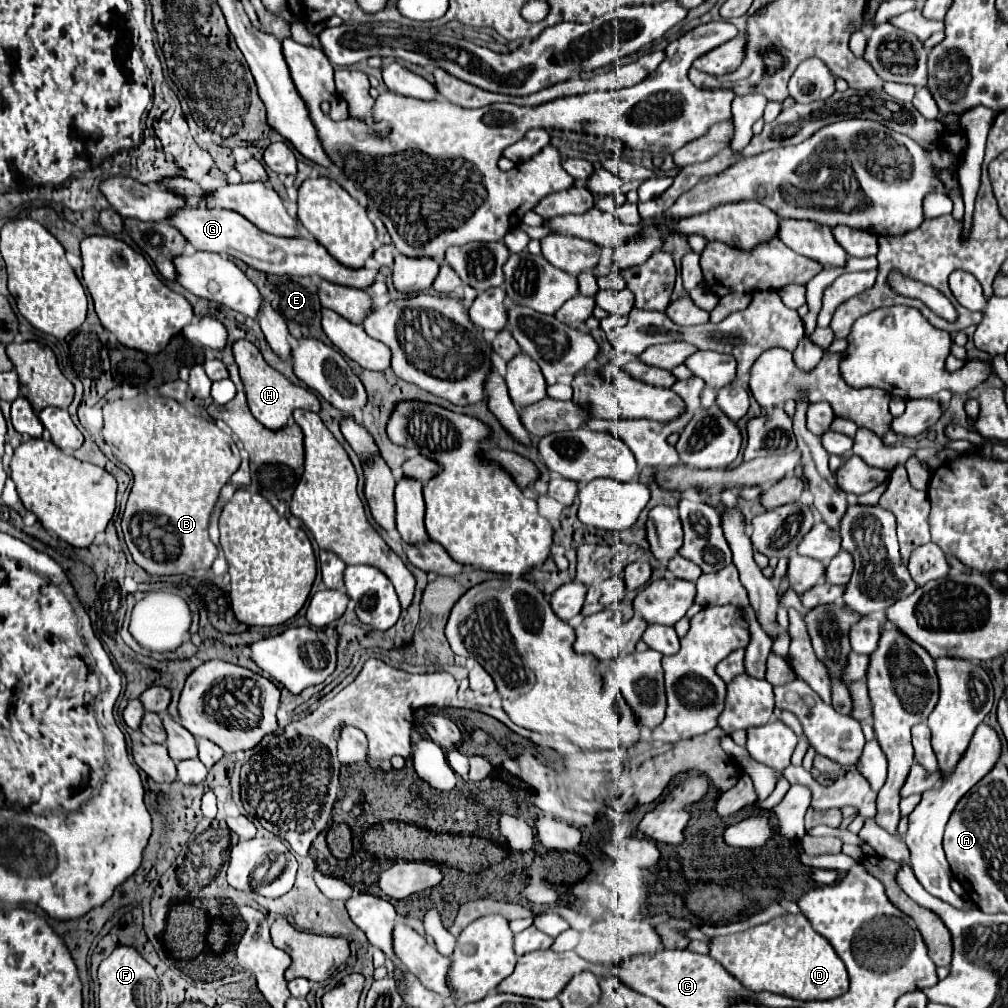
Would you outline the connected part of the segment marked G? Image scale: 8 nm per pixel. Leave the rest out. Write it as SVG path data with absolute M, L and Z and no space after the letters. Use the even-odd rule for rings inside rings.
M181 207L175 213L169 215L169 225L179 229L181 235L187 239L189 245L193 245L197 251L213 251L229 257L237 257L245 261L247 265L261 269L263 273L279 273L279 275L301 275L301 277L321 277L325 281L333 281L337 285L347 285L355 289L367 289L375 283L377 269L361 267L361 269L349 269L345 265L339 265L337 259L333 259L323 245L317 241L307 239L289 239L289 237L275 237L265 231L257 231L253 223L249 223L243 215L233 213L229 209L209 209L209 207Z

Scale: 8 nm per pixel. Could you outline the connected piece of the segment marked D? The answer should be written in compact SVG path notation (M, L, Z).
M787 913L747 931L715 937L711 941L711 957L753 993L769 991L797 1001L825 1001L847 991L847 969L843 961L803 915Z

